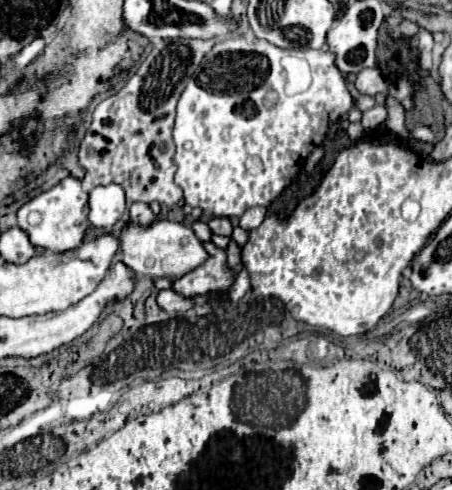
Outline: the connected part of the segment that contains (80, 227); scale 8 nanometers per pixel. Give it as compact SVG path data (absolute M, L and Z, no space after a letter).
M67 176L57 186L39 196L25 202L17 212L17 224L27 232L33 246L43 246L51 252L73 250L83 242L85 230L89 226L89 194L83 190L83 182L79 178Z

